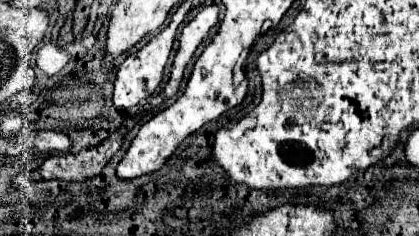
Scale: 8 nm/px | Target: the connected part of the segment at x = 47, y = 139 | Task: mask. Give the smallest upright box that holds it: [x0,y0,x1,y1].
[35,130,71,152]

